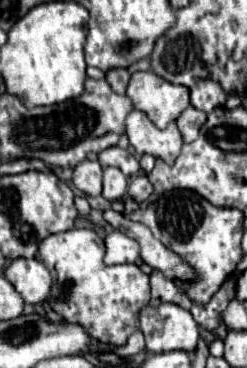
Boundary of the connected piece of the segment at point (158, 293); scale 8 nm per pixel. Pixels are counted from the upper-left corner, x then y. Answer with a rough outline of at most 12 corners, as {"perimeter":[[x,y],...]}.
{"perimeter":[[154,270],[150,276],[150,304],[174,302],[194,310],[196,304],[186,290],[170,280],[164,280]]}

